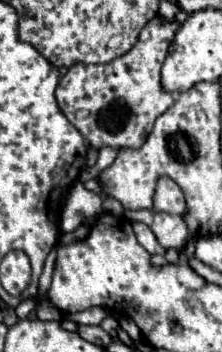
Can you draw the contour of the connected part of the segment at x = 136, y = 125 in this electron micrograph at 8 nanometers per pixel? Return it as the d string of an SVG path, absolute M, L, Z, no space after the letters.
M156 16L142 28L138 42L124 56L108 64L74 64L60 78L56 86L58 106L94 150L104 146L140 148L154 120L174 104L172 94L160 84L160 68L178 26L176 20Z

